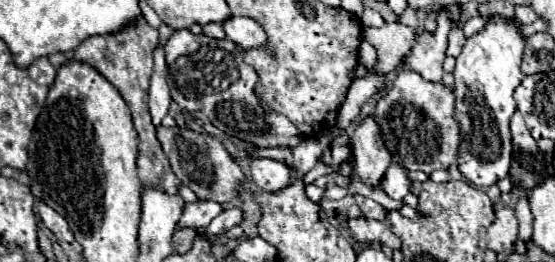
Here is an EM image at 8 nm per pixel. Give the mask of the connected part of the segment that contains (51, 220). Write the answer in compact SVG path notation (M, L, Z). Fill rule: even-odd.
M40 203L38 207L38 215L42 219L42 223L56 235L58 241L66 241L66 243L74 243L74 235L66 223L66 219L62 215L58 215L54 209L50 209L48 205Z

